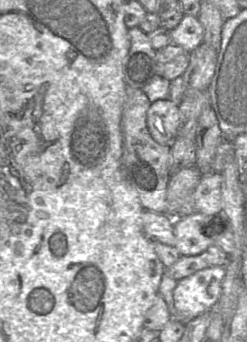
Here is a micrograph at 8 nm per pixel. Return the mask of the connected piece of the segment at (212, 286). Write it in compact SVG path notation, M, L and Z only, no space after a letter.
M208 267L178 281L173 293L175 317L190 321L212 310L222 294L226 268Z

